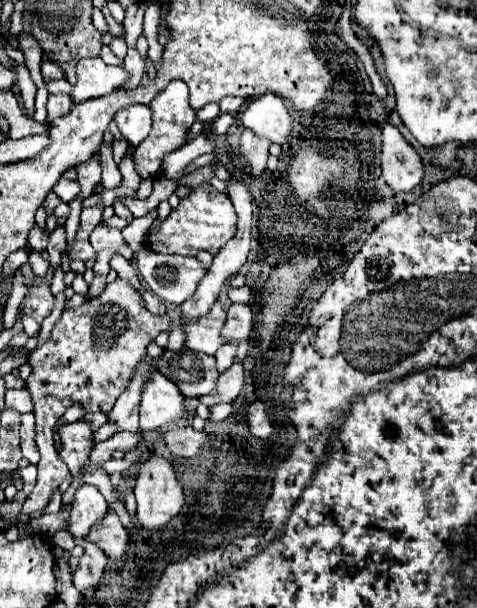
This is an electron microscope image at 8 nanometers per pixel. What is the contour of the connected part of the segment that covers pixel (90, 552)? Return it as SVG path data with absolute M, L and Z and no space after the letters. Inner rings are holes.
M83 544L83 548L85 548L85 554L79 560L79 568L73 574L73 584L79 592L97 588L99 578L105 570L105 564L107 564L107 558L105 558L105 554L101 552L99 546Z

